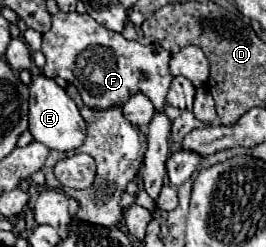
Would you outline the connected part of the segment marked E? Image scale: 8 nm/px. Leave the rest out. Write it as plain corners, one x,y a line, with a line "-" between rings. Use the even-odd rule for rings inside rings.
43,73
33,75
29,85
29,133
35,141
61,153
77,149
85,139
85,123
79,115
77,105
65,93
65,89
55,83
55,79
45,77

